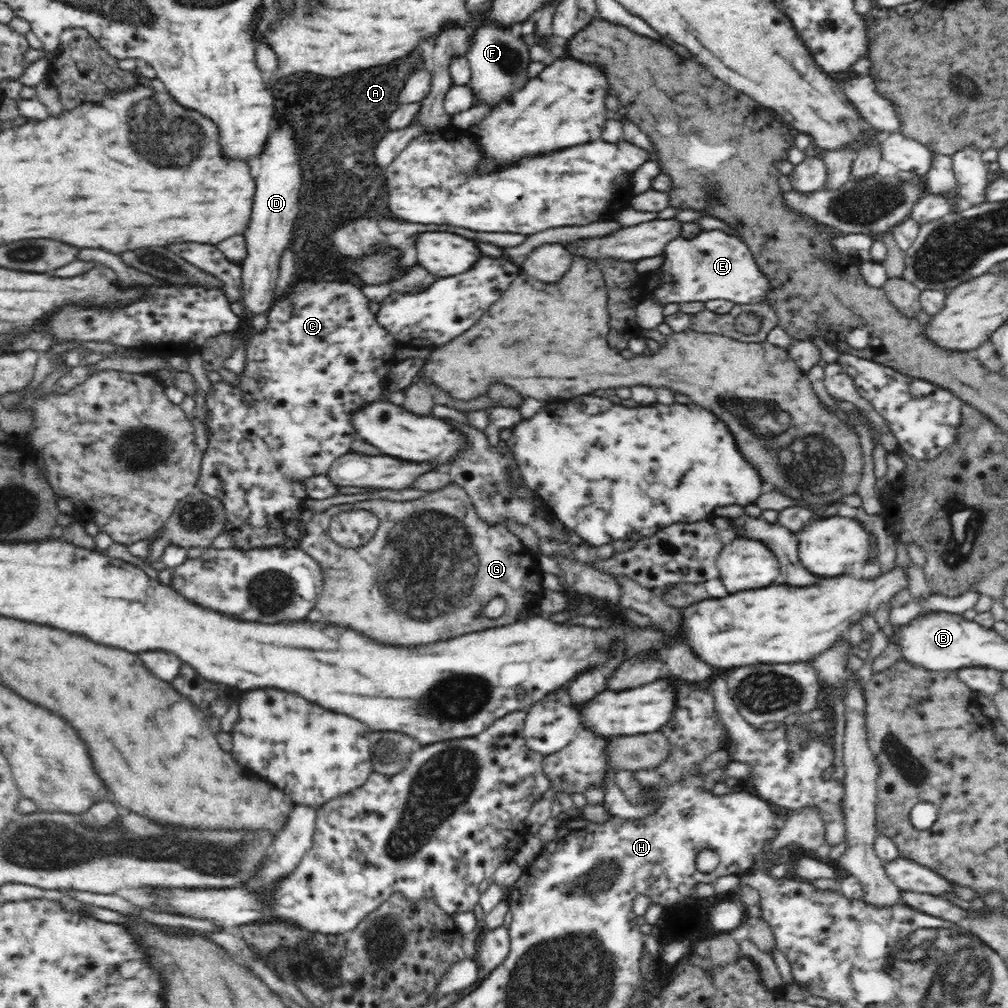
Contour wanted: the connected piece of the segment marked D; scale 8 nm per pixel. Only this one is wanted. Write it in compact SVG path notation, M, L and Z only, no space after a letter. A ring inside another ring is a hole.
M280 126L276 132L268 138L264 152L258 158L258 166L252 168L252 176L256 178L256 198L252 208L252 220L248 226L246 236L247 257L240 264L242 267L242 296L241 304L244 305L243 317L250 320L258 314L266 315L273 304L274 289L278 280L278 268L280 258L292 234L294 220L300 212L298 202L298 188L302 182L302 171L300 171L300 159L295 141L292 140L291 126Z

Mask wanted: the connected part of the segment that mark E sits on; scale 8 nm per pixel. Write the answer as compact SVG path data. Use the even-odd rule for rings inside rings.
M703 230L691 239L684 239L680 234L664 246L662 256L665 261L657 270L658 274L663 274L661 285L651 298L662 306L718 299L730 300L734 304L756 304L765 302L771 288L749 246L740 237L730 236L723 230Z

